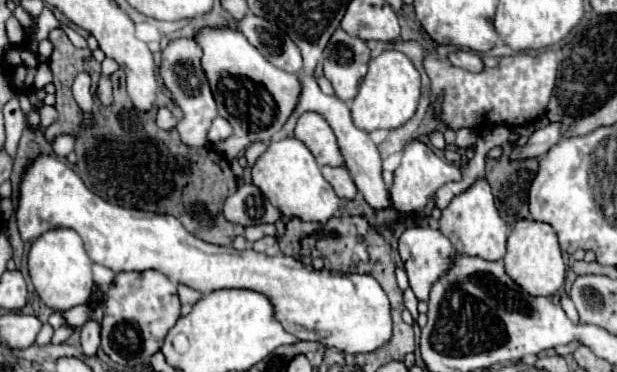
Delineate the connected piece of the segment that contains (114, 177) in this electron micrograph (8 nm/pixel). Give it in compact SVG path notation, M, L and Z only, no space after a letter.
M62 29L50 31L50 41L54 43L50 67L54 73L56 111L60 119L44 131L44 137L48 143L54 141L56 135L64 133L76 137L76 169L84 185L92 193L114 205L174 215L192 235L200 237L202 241L214 245L232 245L234 237L240 235L244 227L226 221L226 217L222 215L226 197L230 197L238 187L228 161L214 149L184 145L176 129L160 129L156 125L156 111L138 111L126 93L122 69L110 75L114 91L112 105L102 105L96 99L92 121L86 123L82 109L72 97L72 81L76 73L88 71L98 83L102 77L100 63L92 57L90 49L76 49Z

